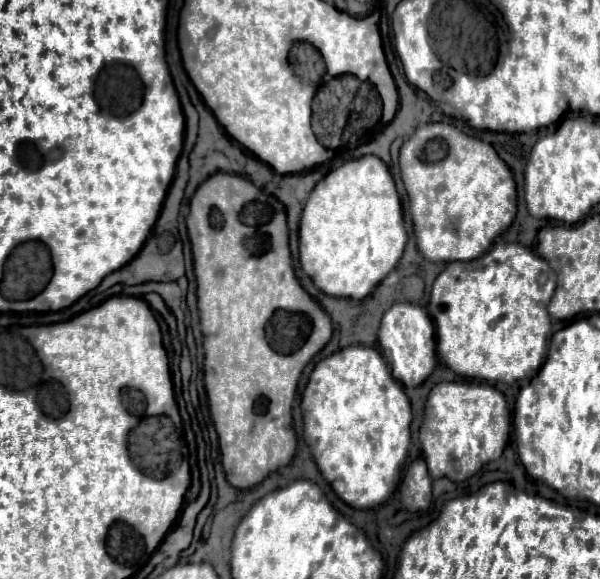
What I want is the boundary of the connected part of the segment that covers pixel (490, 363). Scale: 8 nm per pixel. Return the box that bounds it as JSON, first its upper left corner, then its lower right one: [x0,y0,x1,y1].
[428,241,556,383]

